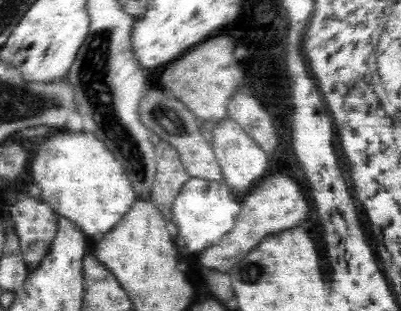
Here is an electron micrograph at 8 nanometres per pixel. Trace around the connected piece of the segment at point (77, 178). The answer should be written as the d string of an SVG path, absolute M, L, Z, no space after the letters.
M84 130L46 136L46 140L36 146L36 152L33 152L28 163L30 164L28 171L32 172L32 178L40 188L41 201L50 204L57 215L66 215L88 238L101 237L110 233L136 200L135 192L123 166L102 141L96 139L94 134L86 134Z

